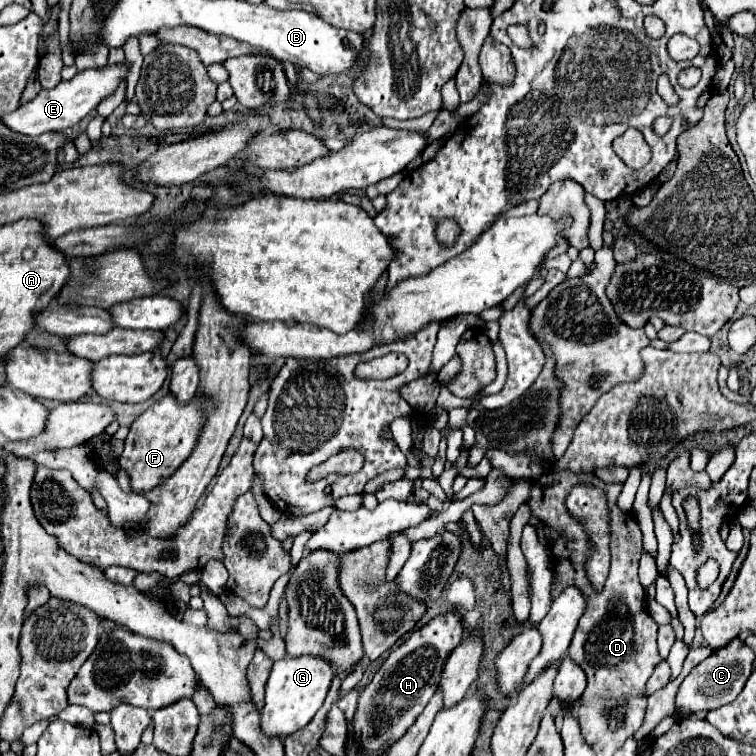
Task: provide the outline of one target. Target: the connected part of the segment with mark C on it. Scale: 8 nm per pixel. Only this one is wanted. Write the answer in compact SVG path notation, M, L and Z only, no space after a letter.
M738 637L732 639L726 647L716 649L708 659L698 663L682 681L676 693L674 719L682 721L688 715L696 715L700 711L712 711L716 707L722 707L724 703L732 703L732 699L736 699L736 695L740 693L740 687L744 687L744 683L748 681L752 669L754 669L754 651Z

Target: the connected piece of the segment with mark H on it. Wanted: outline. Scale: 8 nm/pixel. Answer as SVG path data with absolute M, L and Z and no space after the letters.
M450 611L444 615L436 615L430 623L426 623L418 631L412 631L398 647L390 651L388 659L376 671L370 685L362 689L358 709L352 719L356 741L362 747L364 755L382 755L384 749L400 739L416 721L420 711L432 699L440 683L444 663L460 643L462 635L462 617L458 615L458 611Z

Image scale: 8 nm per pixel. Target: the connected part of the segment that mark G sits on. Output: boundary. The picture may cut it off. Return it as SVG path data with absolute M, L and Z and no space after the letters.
M320 655L284 657L276 661L266 683L266 699L262 707L262 727L266 735L286 737L306 727L322 707L332 679L334 679L334 665Z

